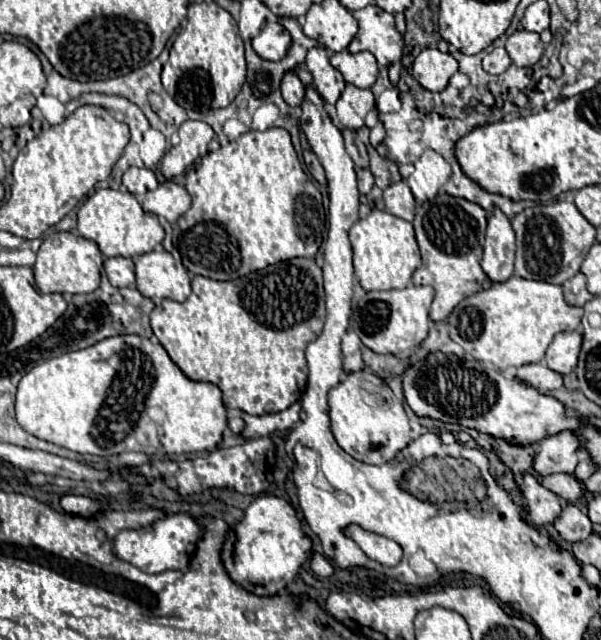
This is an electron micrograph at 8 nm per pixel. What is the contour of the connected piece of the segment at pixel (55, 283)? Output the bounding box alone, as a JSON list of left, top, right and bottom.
[34,233,105,293]

